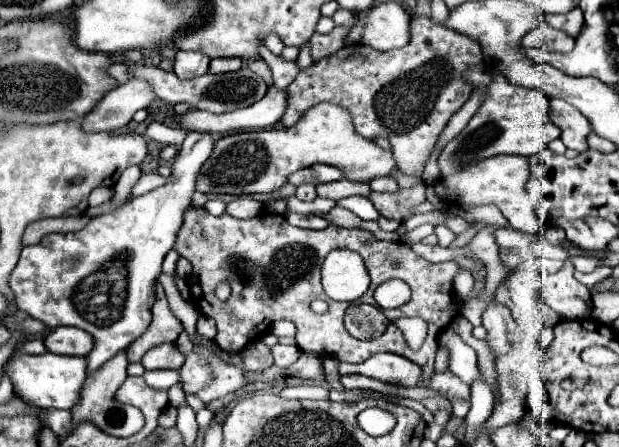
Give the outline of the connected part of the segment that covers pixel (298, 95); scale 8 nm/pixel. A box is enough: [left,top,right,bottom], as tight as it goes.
[282,16,482,176]

